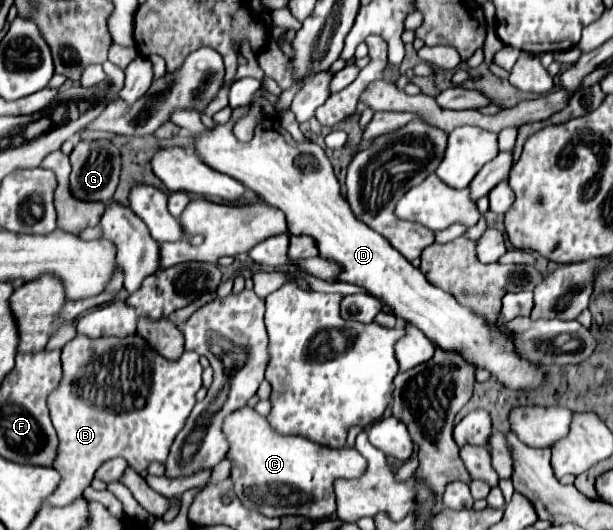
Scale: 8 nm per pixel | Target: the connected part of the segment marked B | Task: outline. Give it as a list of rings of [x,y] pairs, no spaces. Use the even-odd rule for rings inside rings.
[[[75,336],[63,348],[61,362],[63,380],[59,388],[49,396],[49,410],[59,436],[59,450],[53,468],[63,476],[63,480],[55,494],[49,496],[47,504],[73,504],[73,500],[83,496],[83,490],[91,484],[97,468],[109,458],[123,456],[139,474],[145,474],[151,462],[167,460],[175,436],[183,430],[183,424],[187,422],[187,416],[197,402],[195,394],[201,388],[203,374],[199,354],[185,352],[177,362],[169,362],[153,352],[153,348],[149,348],[149,344],[141,336],[99,340]],[[115,352],[121,354],[121,358],[115,362],[119,364],[119,368],[125,366],[121,370],[123,374],[129,374],[129,378],[113,378],[111,372],[105,372],[105,366],[101,366],[103,358],[107,358],[109,354],[117,356]],[[141,392],[147,392],[145,406],[141,410],[121,410],[115,402],[113,406],[107,404],[109,400],[133,400],[133,396]]]

